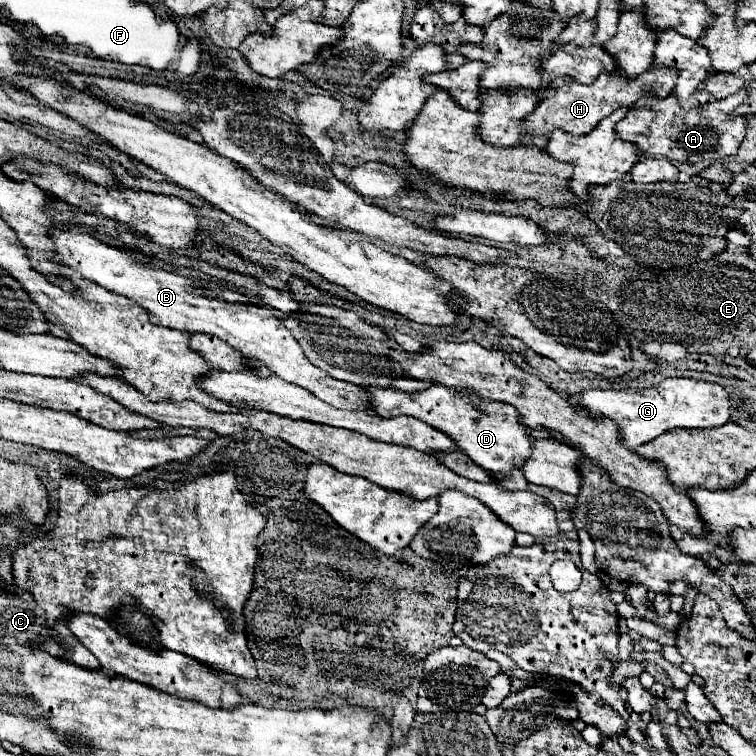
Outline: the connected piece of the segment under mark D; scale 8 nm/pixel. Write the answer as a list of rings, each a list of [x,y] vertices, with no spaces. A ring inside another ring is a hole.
[[[431,385],[425,391],[405,393],[399,389],[383,389],[383,387],[365,387],[369,391],[369,407],[379,417],[397,417],[409,415],[415,417],[433,429],[445,433],[455,441],[455,445],[471,457],[473,463],[483,467],[485,471],[507,471],[507,467],[523,467],[527,455],[531,455],[533,439],[527,435],[527,427],[519,423],[515,407],[493,407],[493,413],[483,413],[475,409],[475,395],[471,401],[449,387]]]

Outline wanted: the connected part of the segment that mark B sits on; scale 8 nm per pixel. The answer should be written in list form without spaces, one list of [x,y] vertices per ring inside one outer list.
[[[63,231],[63,235],[55,235],[55,247],[57,247],[57,259],[63,265],[71,267],[73,271],[81,273],[85,279],[113,293],[119,293],[139,303],[143,309],[151,313],[151,319],[155,319],[157,323],[163,323],[163,327],[215,335],[223,339],[227,345],[231,345],[233,349],[237,349],[239,353],[251,355],[251,359],[263,359],[263,363],[267,363],[267,367],[271,367],[275,375],[311,391],[321,401],[337,409],[367,411],[367,391],[359,385],[337,381],[329,377],[325,371],[311,365],[303,355],[299,343],[283,327],[281,319],[277,319],[269,309],[223,303],[221,299],[207,299],[205,295],[199,295],[199,287],[195,287],[195,279],[189,279],[175,271],[151,269],[147,265],[135,263],[125,251],[101,243],[91,233]]]

